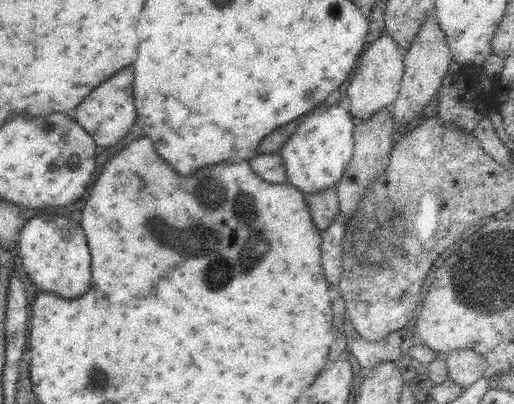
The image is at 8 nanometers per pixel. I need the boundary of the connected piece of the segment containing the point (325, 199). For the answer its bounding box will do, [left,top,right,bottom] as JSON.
[305,186,340,234]

